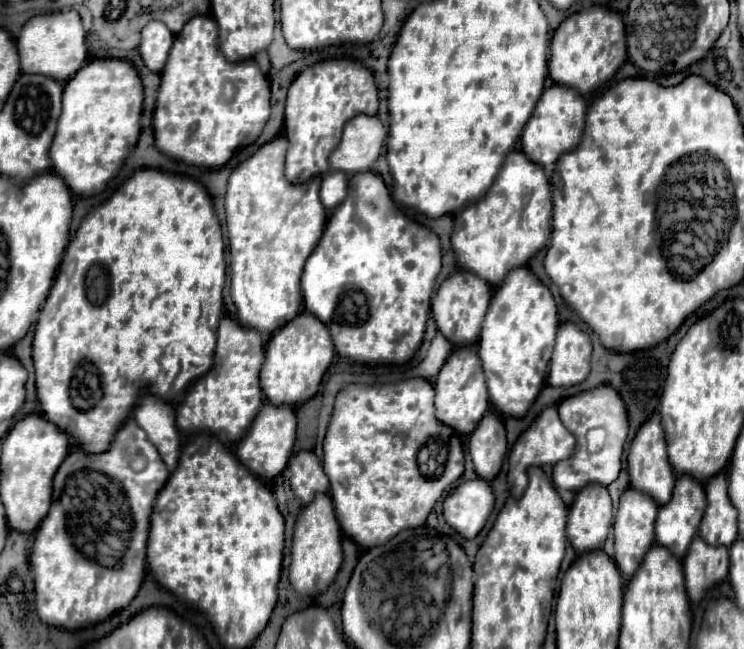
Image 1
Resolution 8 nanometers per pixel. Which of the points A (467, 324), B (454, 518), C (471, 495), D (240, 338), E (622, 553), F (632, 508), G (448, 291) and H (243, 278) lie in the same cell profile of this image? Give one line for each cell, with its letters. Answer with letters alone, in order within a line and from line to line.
A G
B C
D
E F
H

